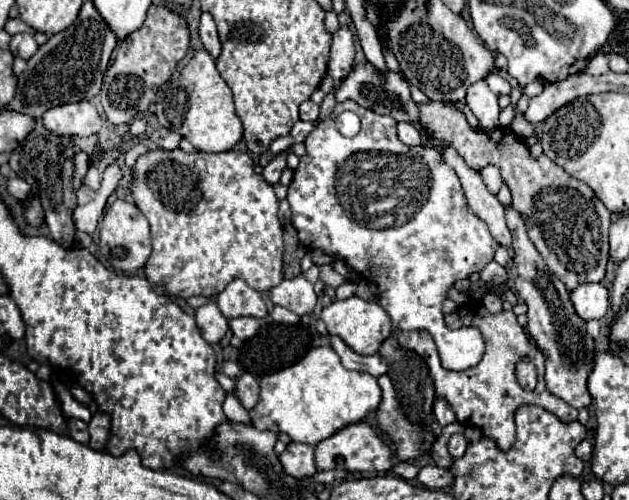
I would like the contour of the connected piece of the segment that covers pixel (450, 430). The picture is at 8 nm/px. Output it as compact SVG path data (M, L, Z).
M452 423L443 428L441 435L438 436L434 443L430 454L431 459L436 465L439 465L439 467L443 469L451 469L453 461L451 461L451 455L449 455L447 443L451 435L456 432L461 433L463 429L465 429L465 425L461 425L461 423Z

